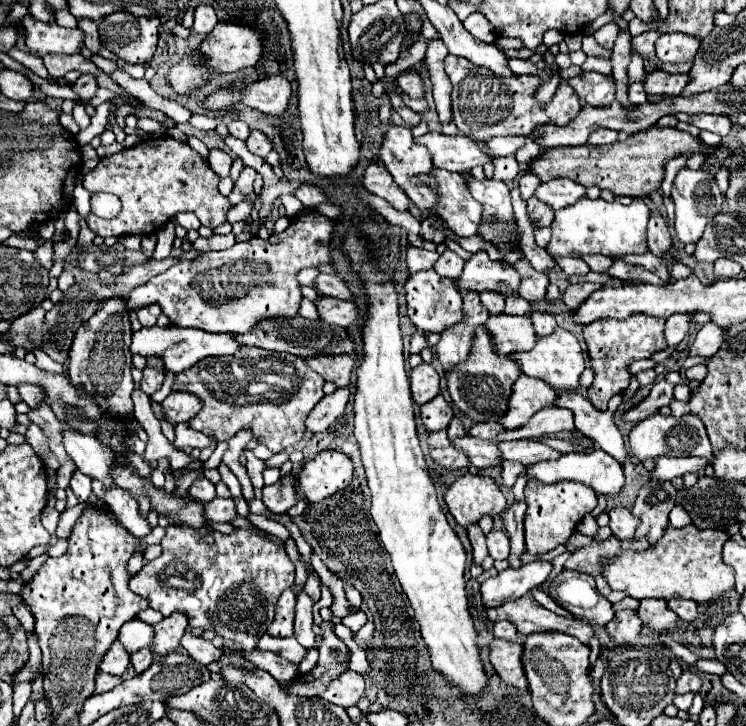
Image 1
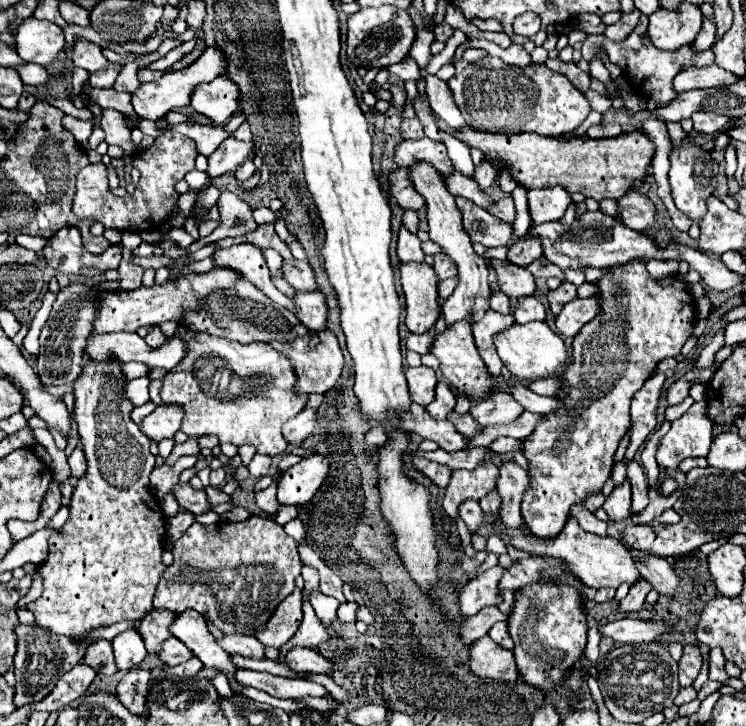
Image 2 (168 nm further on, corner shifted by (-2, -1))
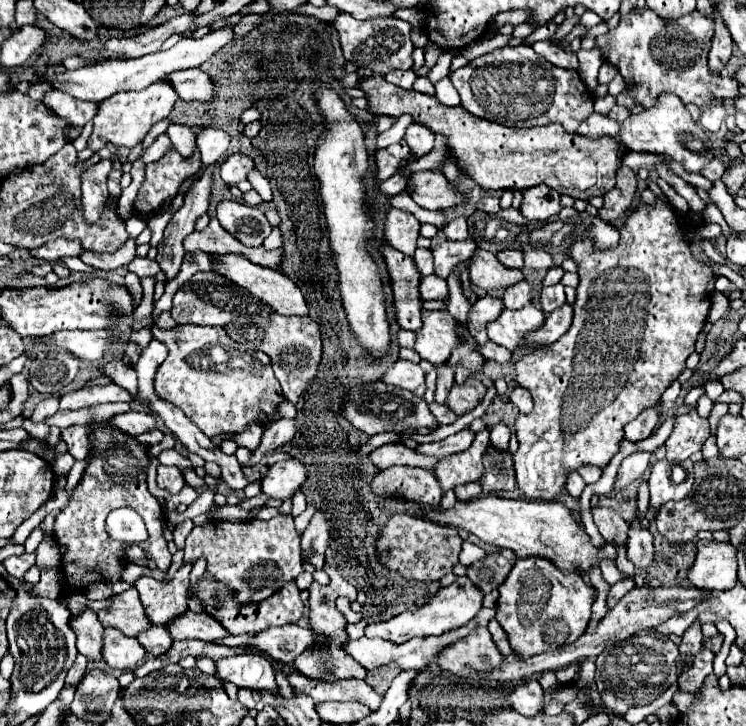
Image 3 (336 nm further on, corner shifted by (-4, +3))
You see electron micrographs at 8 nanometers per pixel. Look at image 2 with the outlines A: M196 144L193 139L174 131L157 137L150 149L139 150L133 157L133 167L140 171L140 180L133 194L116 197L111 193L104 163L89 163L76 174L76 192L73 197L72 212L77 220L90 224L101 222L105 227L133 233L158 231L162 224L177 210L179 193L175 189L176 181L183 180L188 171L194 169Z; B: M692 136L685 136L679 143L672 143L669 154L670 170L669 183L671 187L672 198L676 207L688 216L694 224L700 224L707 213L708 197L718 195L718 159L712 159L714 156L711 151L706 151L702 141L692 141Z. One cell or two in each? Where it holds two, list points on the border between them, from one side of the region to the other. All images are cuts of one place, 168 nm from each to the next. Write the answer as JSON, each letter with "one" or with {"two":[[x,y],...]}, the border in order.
{"A":"one","B":"one"}

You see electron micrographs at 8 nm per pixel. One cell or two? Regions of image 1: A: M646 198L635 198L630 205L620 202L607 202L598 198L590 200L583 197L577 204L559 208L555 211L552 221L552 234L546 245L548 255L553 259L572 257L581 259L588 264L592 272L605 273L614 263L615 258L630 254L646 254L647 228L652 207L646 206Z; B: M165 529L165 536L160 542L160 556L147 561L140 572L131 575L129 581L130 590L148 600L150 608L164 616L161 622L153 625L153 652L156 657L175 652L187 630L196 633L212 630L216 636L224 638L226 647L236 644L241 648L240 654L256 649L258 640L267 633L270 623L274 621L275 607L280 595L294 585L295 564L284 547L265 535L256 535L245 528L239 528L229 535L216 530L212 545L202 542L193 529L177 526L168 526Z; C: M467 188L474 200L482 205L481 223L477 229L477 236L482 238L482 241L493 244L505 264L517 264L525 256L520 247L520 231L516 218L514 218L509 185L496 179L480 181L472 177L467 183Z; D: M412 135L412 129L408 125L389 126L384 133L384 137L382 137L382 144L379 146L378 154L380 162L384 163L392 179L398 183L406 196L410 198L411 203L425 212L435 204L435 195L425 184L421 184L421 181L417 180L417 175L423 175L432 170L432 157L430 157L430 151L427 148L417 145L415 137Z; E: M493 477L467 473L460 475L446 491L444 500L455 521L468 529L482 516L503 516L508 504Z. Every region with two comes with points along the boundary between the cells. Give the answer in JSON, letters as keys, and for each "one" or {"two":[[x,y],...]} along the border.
{"A":{"two":[[580,258],[586,253],[601,253],[609,255],[613,259]]},"B":{"two":[[164,617],[174,611],[179,611],[187,620],[186,627],[188,629]]},"C":"one","D":"one","E":"one"}

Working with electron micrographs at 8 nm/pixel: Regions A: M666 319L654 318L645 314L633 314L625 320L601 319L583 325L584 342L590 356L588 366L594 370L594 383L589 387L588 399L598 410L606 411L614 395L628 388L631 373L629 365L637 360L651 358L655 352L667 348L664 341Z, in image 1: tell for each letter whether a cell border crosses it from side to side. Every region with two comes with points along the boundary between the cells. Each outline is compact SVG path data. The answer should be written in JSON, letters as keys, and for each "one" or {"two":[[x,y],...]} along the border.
{"A":"one"}

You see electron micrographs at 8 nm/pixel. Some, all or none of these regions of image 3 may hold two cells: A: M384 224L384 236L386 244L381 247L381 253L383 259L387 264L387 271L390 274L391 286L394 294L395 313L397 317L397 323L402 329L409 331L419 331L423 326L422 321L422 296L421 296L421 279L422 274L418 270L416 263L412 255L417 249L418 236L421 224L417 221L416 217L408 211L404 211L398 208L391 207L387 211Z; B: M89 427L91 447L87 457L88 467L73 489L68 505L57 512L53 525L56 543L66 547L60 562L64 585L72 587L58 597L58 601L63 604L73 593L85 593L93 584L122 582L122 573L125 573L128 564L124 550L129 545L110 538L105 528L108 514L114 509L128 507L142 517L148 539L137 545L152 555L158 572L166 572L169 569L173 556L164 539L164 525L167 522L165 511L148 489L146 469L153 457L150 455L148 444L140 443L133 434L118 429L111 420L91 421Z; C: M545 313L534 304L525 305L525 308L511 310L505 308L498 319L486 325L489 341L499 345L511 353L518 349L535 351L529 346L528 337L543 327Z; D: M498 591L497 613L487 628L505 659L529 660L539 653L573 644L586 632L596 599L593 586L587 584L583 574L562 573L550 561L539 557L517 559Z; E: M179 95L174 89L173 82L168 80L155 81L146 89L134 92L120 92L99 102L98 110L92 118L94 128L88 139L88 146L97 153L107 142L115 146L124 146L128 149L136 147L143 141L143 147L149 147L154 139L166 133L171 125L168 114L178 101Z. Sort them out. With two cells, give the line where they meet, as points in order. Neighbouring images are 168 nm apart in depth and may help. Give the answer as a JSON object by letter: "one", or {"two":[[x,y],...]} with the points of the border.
{"A":{"two":[[386,243],[399,250],[411,256]]},"B":"one","C":"one","D":{"two":[[495,617],[507,636],[514,656]]},"E":{"two":[[166,118],[158,120],[147,131],[143,140]]}}

